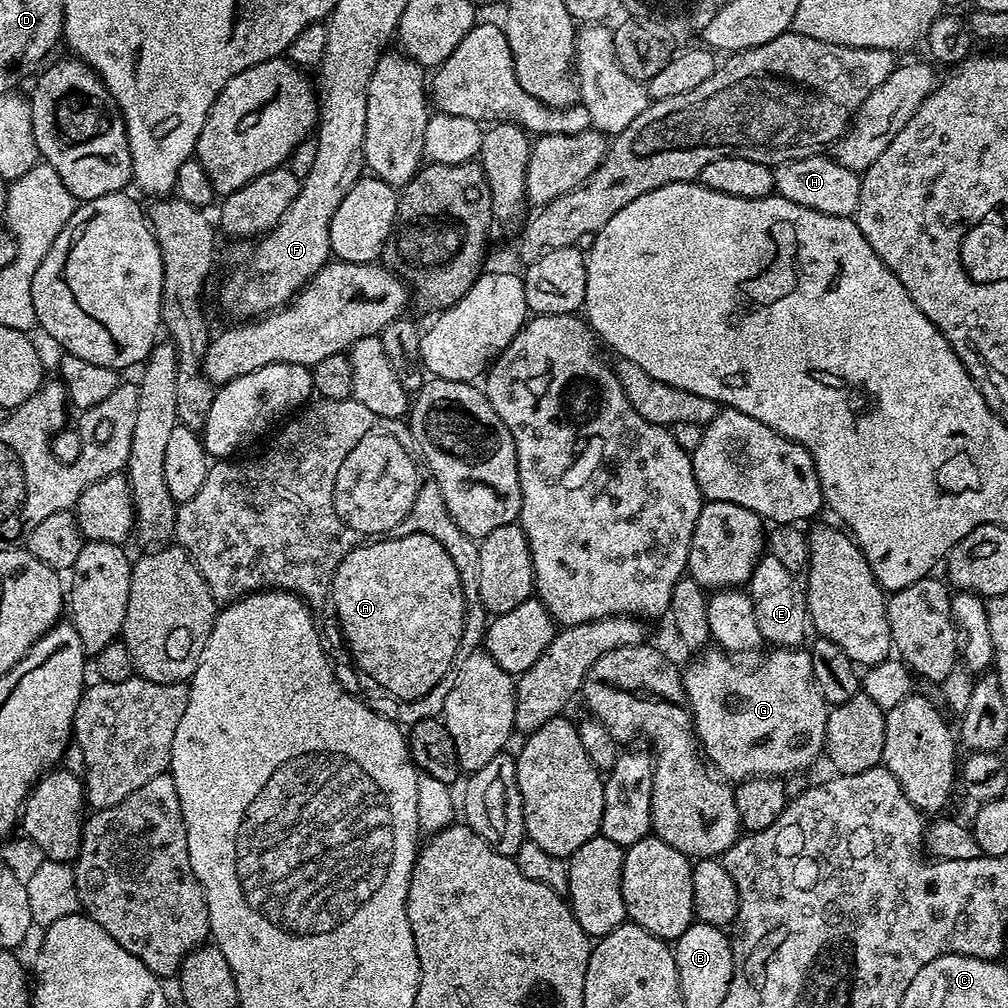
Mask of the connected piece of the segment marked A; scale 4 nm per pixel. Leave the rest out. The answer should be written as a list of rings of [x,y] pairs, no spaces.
[[[415,532],[412,535],[393,536],[385,540],[372,541],[369,544],[352,548],[339,563],[338,570],[332,579],[332,594],[330,597],[332,607],[334,606],[342,634],[348,644],[355,664],[376,684],[386,690],[390,695],[396,697],[397,701],[416,700],[430,692],[442,677],[449,675],[453,669],[457,652],[461,649],[461,636],[464,629],[465,610],[467,604],[464,598],[464,591],[461,586],[461,579],[458,577],[458,570],[454,560],[446,552],[437,539],[430,535]]]

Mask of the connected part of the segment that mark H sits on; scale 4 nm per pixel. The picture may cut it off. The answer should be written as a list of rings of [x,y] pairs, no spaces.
[[[817,154],[775,165],[772,177],[776,183],[775,195],[786,198],[798,206],[818,210],[818,214],[855,217],[860,205],[861,173],[842,166],[839,160],[828,154]]]

